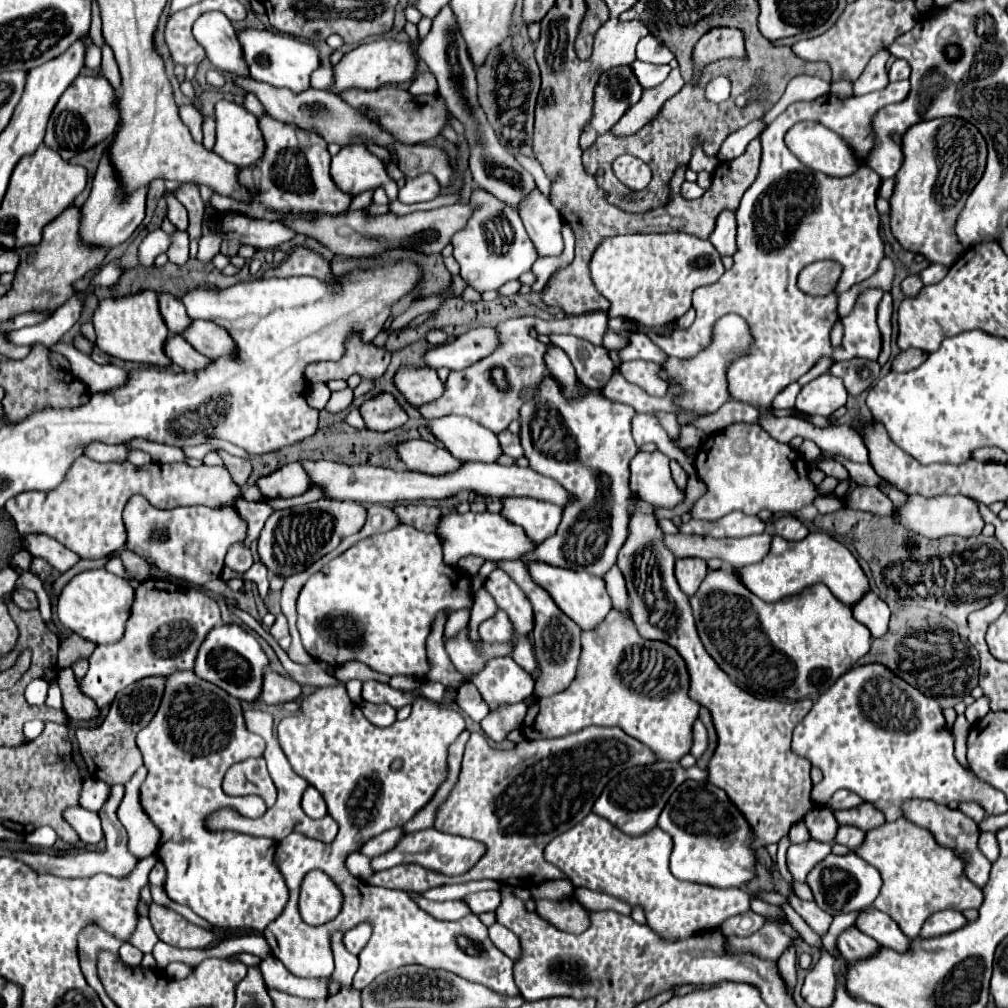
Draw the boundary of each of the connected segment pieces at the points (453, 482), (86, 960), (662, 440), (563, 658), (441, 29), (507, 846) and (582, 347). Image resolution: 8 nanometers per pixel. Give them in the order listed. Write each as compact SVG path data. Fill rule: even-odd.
M301 461L301 465L307 465L307 473L311 473L313 485L321 485L325 489L325 495L337 501L359 501L359 503L383 503L393 505L399 501L419 501L419 499L445 499L453 497L461 491L467 493L479 493L485 497L503 497L503 495L515 495L515 497L539 497L547 499L555 505L567 505L569 493L553 479L539 475L527 467L509 465L503 467L499 463L481 463L481 461L465 461L457 471L445 473L445 475L427 475L427 473L413 473L413 471L397 471L389 467L373 467L373 465L341 465L331 461Z
M93 923L83 927L79 937L77 937L77 947L79 947L79 965L81 971L87 979L87 983L97 991L97 985L101 985L101 981L97 981L97 953L101 949L109 949L113 953L119 951L119 947L125 941L119 941L117 937L111 937L107 931L103 931L99 925L95 927Z
M637 413L637 415L633 417L631 425L633 425L633 439L635 439L637 447L641 447L643 443L655 443L661 453L665 453L665 455L667 455L669 459L673 459L673 461L679 461L679 465L681 465L683 469L687 469L689 475L695 475L695 473L697 473L697 471L695 471L695 463L693 463L691 459L687 459L687 457L683 455L683 451L677 449L677 447L671 443L667 431L663 429L663 425L659 423L659 419L657 419L655 415L639 415L639 413Z
M501 561L499 567L511 575L511 579L527 593L527 597L533 603L533 613L535 613L535 629L533 629L533 647L535 647L535 657L539 661L539 677L535 683L535 695L545 697L545 695L555 695L571 685L577 673L577 663L579 663L579 653L581 653L581 629L575 625L551 599L551 595L535 585L531 581L529 569L523 561Z
M449 5L439 11L439 15L433 19L433 27L429 35L419 43L419 55L427 63L427 67L435 73L439 83L439 93L443 93L449 111L465 125L465 139L471 147L471 159L469 167L473 173L473 181L503 201L505 205L519 211L519 205L529 193L535 189L535 179L531 173L527 173L517 159L495 141L495 133L491 125L487 125L487 117L483 109L479 109L477 101L477 83L475 83L475 67L471 65L471 59L467 57L467 47L463 47L463 39L459 37L459 29L455 29L455 17L451 17Z
M591 727L559 739L525 739L511 751L497 751L489 747L481 733L471 733L465 745L459 779L443 805L439 805L433 827L437 831L443 829L443 833L483 841L485 855L475 863L475 867L457 877L407 863L377 871L367 879L367 883L423 893L433 887L475 879L493 879L523 889L531 889L549 879L563 879L565 873L543 859L545 845L591 813L595 799L611 777L627 767L655 761L657 757L647 749L647 745L627 737L621 729Z
M551 335L549 339L553 345L561 347L569 355L569 359L575 367L577 379L587 389L595 391L595 389L603 389L607 385L615 367L607 355L605 347L591 345L573 335Z

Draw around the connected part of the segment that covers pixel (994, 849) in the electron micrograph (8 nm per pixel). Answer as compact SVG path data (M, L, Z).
M981 833L981 837L979 837L979 849L983 851L983 855L989 861L995 861L997 855L999 855L999 845L995 841L995 833Z

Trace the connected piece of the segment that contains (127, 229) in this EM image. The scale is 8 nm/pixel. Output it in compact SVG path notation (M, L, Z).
M105 153L93 177L91 195L81 207L79 239L87 247L107 247L107 249L127 241L145 217L145 197L147 197L147 189L139 189L139 193L135 193L135 197L131 197L127 205L115 205L115 173L111 173L111 165L107 165L107 153Z

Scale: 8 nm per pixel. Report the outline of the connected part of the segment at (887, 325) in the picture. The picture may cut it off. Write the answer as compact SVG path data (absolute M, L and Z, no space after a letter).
M885 293L879 303L879 311L877 311L877 325L879 325L882 337L882 349L878 357L880 366L886 364L891 358L892 313L893 299L889 293Z

